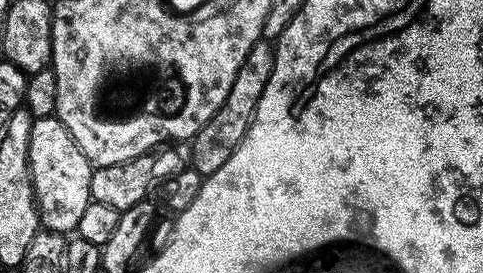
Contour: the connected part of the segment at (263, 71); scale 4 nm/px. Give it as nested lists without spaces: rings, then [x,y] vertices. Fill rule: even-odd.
[[[259,39],[252,51],[244,55],[244,63],[240,63],[240,71],[236,71],[236,79],[232,79],[232,91],[228,91],[228,99],[224,99],[220,111],[216,111],[216,115],[212,115],[212,119],[208,119],[208,123],[204,123],[204,127],[200,127],[200,131],[189,142],[189,168],[197,171],[203,179],[220,171],[220,167],[228,163],[232,151],[236,151],[236,147],[244,139],[256,107],[264,95],[264,87],[268,87],[268,79],[272,79],[273,66],[274,45],[265,39]]]

